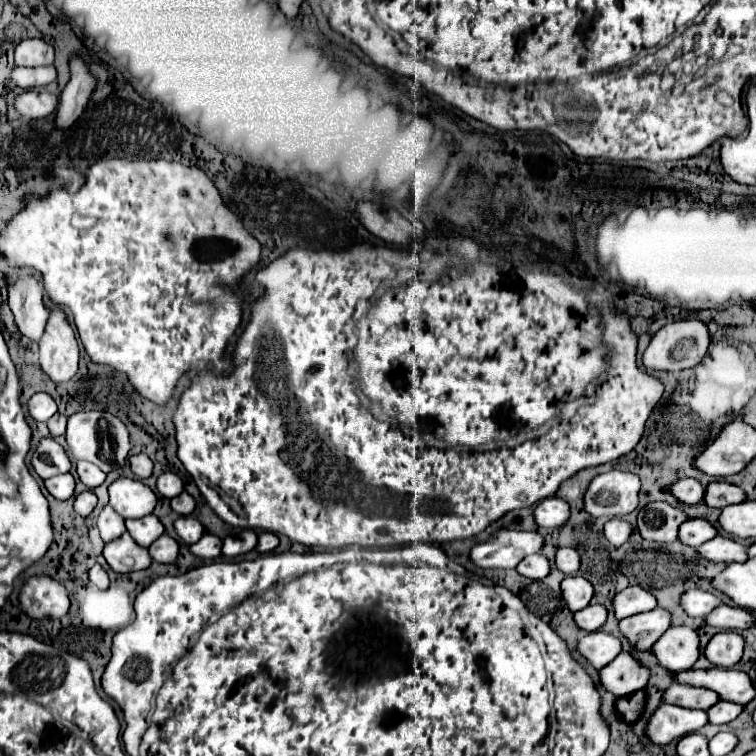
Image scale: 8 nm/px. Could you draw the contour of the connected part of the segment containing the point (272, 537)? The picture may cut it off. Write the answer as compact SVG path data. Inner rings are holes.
M261 533L259 535L259 543L257 543L257 551L259 553L269 553L279 545L279 537L275 533Z

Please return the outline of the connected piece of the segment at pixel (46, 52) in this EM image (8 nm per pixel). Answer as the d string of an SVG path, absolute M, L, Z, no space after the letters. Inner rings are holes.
M25 39L15 49L15 65L21 67L53 65L53 47L43 39Z

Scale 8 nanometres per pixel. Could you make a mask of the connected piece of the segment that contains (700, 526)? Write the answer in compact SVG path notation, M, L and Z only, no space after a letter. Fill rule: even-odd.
M689 519L679 529L679 541L691 547L699 547L717 537L717 529L707 519Z

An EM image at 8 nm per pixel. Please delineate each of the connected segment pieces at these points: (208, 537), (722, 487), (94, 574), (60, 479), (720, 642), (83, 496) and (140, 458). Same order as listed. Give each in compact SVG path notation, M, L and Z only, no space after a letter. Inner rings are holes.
M205 533L205 535L201 537L201 541L193 543L189 549L191 549L191 553L195 553L197 557L215 559L215 557L221 555L221 547L223 547L223 541L221 541L217 535Z
M715 481L711 485L707 485L707 493L705 493L705 503L709 507L727 507L727 505L735 505L735 503L743 503L747 501L747 495L741 487L725 483L725 481Z
M93 565L89 571L89 579L99 587L99 589L107 589L109 587L109 577L105 573L105 569L101 565Z
M71 473L55 475L55 477L45 481L45 487L55 499L69 499L73 495L73 489L75 489L75 479Z
M719 631L705 649L715 667L733 667L743 657L743 637L737 631Z
M83 491L75 497L75 511L81 515L81 517L87 517L97 505L97 497L93 491Z
M139 453L139 455L129 457L129 463L131 463L131 471L139 479L147 479L151 475L151 471L153 471L153 461L145 453Z

